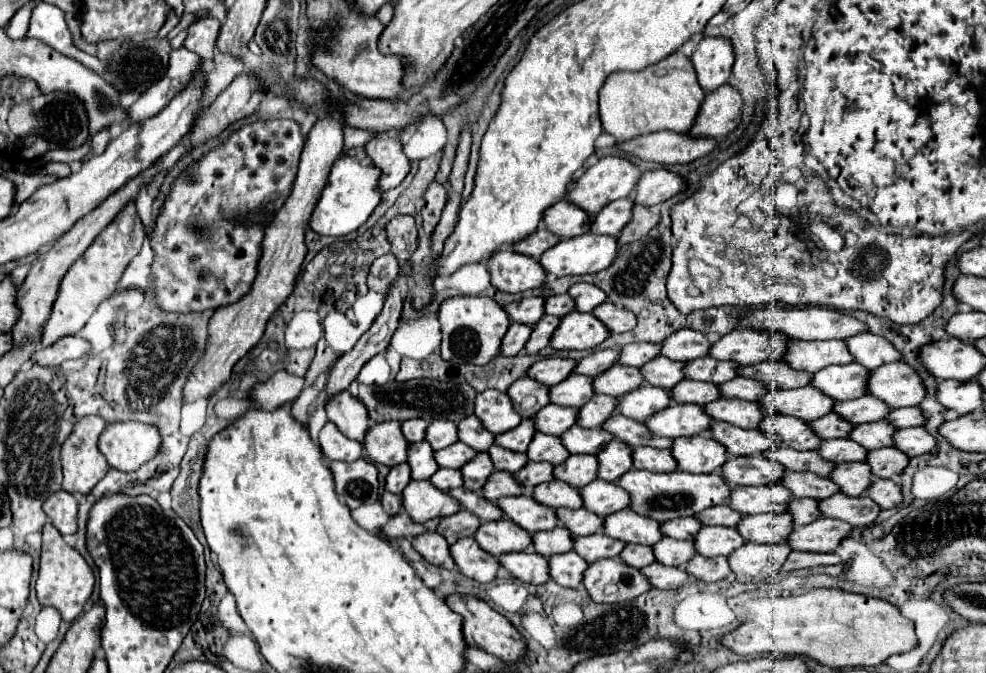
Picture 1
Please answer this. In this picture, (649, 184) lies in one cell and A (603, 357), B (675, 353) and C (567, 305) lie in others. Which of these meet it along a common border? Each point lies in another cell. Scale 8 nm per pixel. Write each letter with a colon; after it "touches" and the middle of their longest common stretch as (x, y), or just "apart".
A: apart
B: apart
C: apart

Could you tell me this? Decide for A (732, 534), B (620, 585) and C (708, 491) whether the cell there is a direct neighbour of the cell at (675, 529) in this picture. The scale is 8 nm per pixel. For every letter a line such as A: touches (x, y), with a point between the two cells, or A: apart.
A: touches (698, 532)
B: apart
C: touches (679, 517)

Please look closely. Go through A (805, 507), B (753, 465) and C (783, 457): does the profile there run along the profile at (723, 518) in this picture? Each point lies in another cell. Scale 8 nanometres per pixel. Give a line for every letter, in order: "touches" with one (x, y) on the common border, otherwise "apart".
A: apart
B: apart
C: apart

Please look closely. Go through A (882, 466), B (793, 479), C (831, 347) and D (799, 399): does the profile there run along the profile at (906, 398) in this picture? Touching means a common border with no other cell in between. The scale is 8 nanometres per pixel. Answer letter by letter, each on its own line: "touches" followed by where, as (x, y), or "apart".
A: apart
B: apart
C: apart
D: apart

